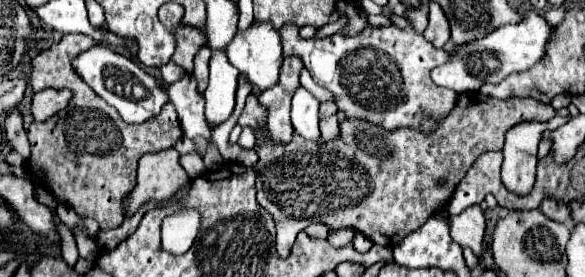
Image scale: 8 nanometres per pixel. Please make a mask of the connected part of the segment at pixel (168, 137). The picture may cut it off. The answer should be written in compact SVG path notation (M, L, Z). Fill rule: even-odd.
M72 33L32 59L28 83L34 91L46 87L70 89L72 97L66 109L58 111L48 121L34 121L30 125L28 171L32 175L40 175L42 179L36 179L38 185L60 199L60 203L72 207L80 217L96 219L100 229L106 231L120 227L124 221L122 199L136 187L138 159L146 153L174 147L182 139L182 127L172 103L166 103L158 115L140 125L124 123L118 111L104 103L104 99L98 97L72 67L72 61L94 45L96 41L92 37Z

